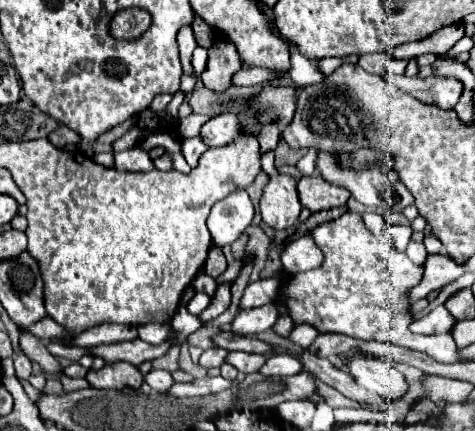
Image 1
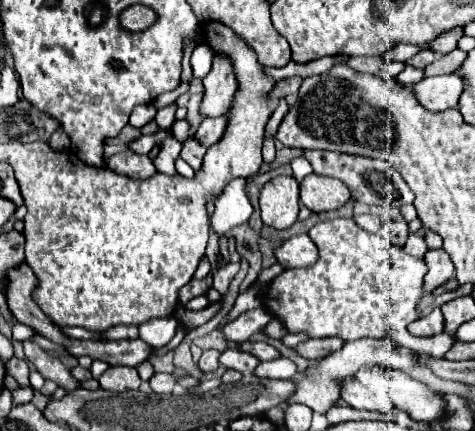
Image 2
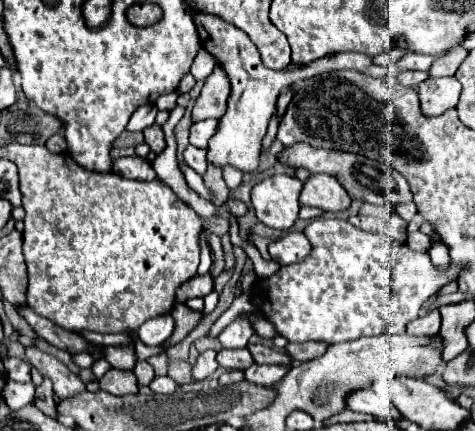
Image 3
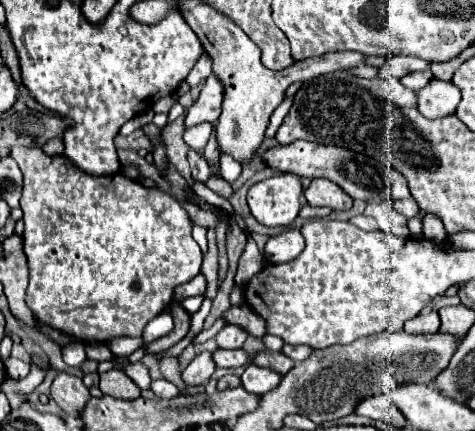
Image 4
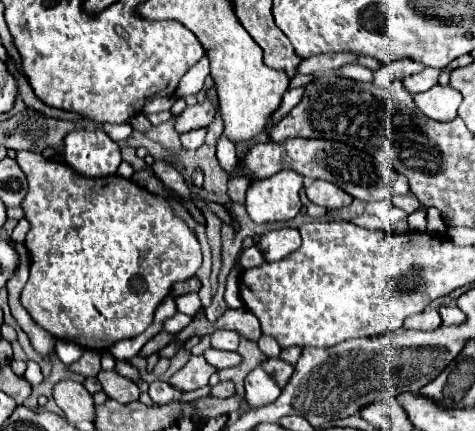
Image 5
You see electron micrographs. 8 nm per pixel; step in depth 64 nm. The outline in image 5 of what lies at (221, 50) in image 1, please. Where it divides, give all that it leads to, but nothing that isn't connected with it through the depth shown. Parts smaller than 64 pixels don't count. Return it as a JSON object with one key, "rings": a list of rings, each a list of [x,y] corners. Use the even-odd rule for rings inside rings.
{"rings":[[[212,88],[212,90],[208,90],[208,100],[204,104],[186,106],[186,110],[180,116],[176,116],[174,130],[178,134],[184,134],[184,132],[190,132],[196,128],[206,128],[214,120],[214,114],[216,114],[214,100],[216,100],[216,90]]]}

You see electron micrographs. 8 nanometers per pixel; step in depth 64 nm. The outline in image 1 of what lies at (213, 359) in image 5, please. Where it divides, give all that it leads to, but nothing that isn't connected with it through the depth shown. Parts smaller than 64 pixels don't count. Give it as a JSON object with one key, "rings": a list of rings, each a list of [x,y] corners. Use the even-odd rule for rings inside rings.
{"rings":[[[228,352],[224,362],[238,368],[238,372],[242,374],[250,374],[250,372],[258,372],[260,366],[266,362],[266,358],[256,354],[246,354],[246,352]]]}

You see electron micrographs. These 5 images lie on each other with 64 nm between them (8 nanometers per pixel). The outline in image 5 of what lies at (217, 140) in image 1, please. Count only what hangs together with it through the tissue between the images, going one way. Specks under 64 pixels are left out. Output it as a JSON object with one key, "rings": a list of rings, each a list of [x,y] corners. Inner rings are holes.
{"rings":[[[200,128],[196,132],[186,132],[180,136],[180,142],[182,142],[182,148],[184,150],[196,150],[204,144],[204,136],[206,136],[206,130]]]}

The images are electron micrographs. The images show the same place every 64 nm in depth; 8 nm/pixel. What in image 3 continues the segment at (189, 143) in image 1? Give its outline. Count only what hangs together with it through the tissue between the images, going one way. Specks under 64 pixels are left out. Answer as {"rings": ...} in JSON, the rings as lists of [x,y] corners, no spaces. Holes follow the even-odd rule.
{"rings":[[[188,146],[183,153],[184,161],[200,176],[206,174],[206,150]]]}

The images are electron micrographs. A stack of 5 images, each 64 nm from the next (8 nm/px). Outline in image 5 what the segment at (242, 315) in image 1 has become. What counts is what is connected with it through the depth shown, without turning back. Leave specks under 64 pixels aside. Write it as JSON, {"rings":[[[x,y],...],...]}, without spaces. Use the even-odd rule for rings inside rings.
{"rings":[[[216,330],[210,334],[210,344],[212,348],[218,348],[218,350],[234,352],[238,348],[238,342],[240,342],[240,334],[234,330]]]}

